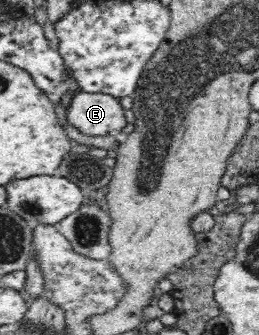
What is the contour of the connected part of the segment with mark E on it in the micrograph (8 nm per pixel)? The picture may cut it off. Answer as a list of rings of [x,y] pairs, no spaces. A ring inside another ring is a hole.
[[[77,90],[65,110],[66,121],[82,135],[114,137],[126,125],[118,98]]]

